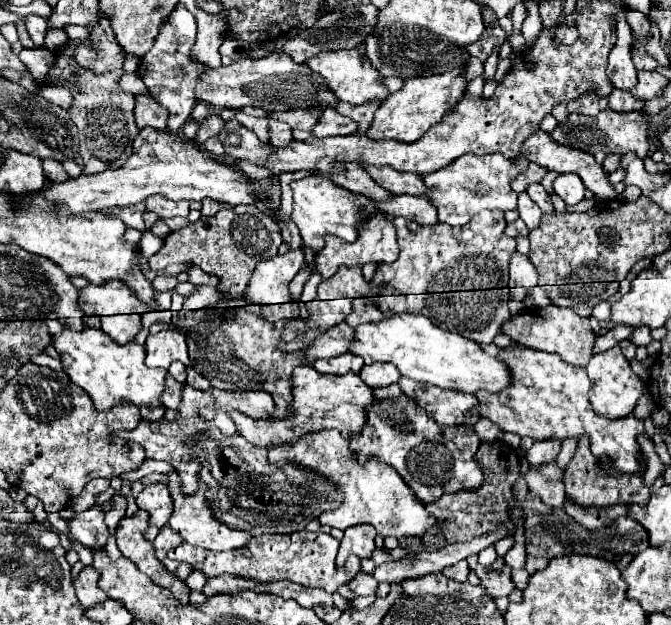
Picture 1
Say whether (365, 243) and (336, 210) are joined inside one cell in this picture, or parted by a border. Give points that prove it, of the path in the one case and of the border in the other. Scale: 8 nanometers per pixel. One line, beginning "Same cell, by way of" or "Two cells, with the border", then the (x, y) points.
Two cells, with the border (316, 253), (324, 247), (327, 235), (339, 236), (348, 242), (355, 242), (359, 234), (357, 225), (367, 215), (377, 211)

